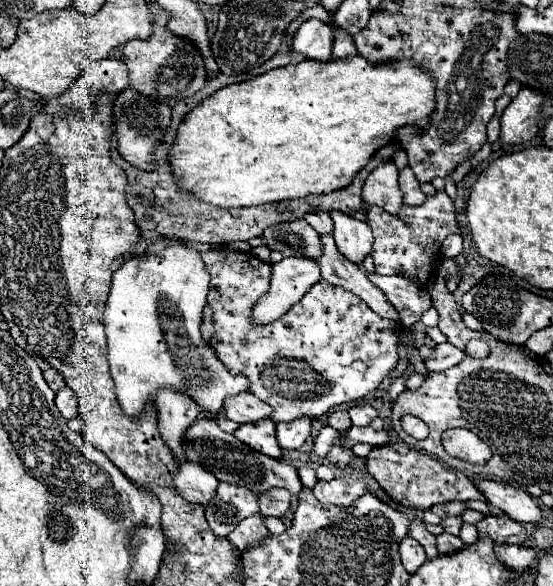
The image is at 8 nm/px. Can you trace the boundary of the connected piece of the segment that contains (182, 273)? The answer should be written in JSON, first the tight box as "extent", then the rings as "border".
{"extent":[104,242,250,420],"border":[[[162,242],[150,246],[144,258],[134,256],[120,264],[120,268],[112,276],[112,286],[108,294],[108,302],[104,306],[104,328],[106,328],[106,354],[110,364],[110,374],[116,384],[116,396],[130,420],[138,420],[142,408],[154,402],[160,390],[172,390],[178,394],[190,396],[200,412],[202,418],[216,418],[222,416],[222,404],[228,396],[236,396],[238,392],[250,390],[246,376],[232,374],[222,360],[218,360],[214,348],[202,338],[200,324],[202,324],[202,310],[206,306],[210,276],[206,274],[204,262],[200,254],[192,248],[180,246],[176,242]]]}

